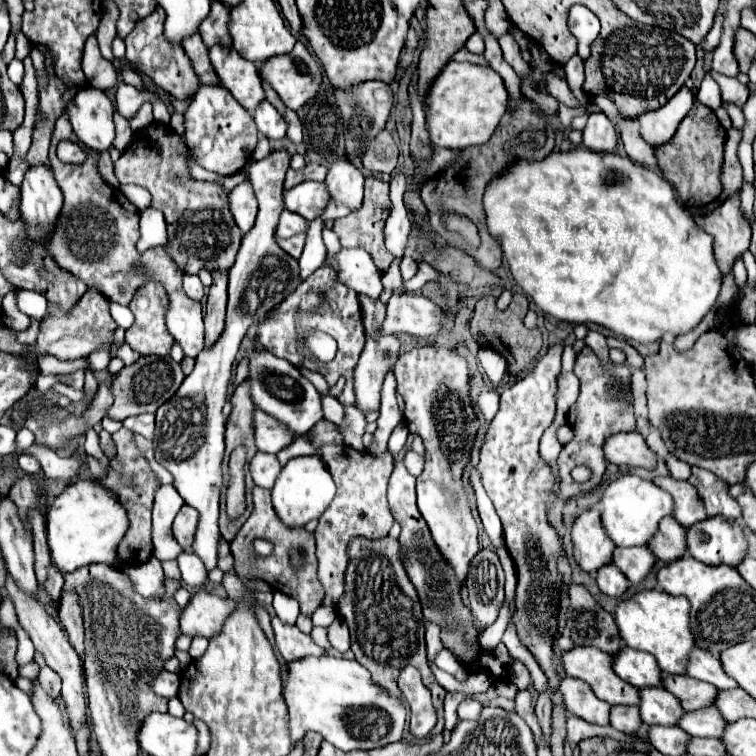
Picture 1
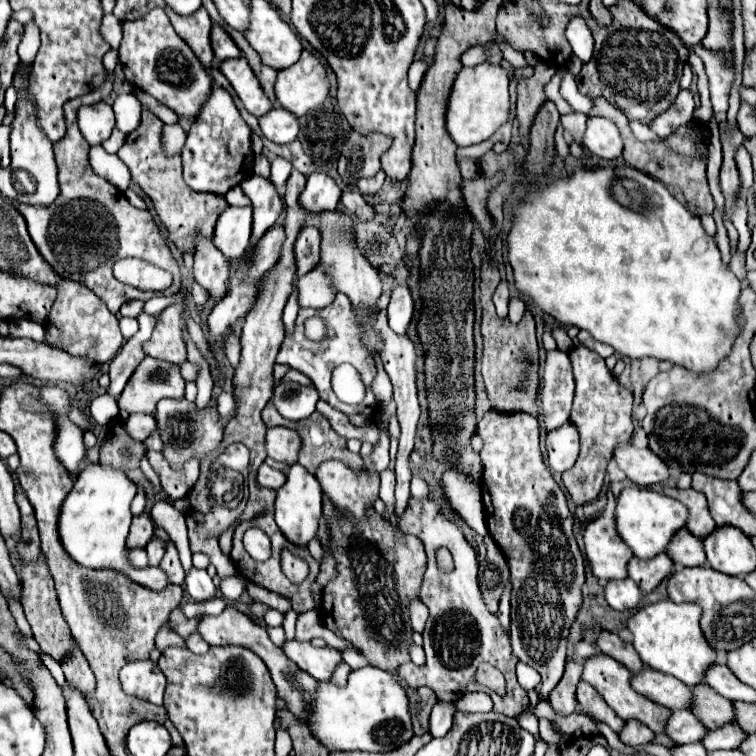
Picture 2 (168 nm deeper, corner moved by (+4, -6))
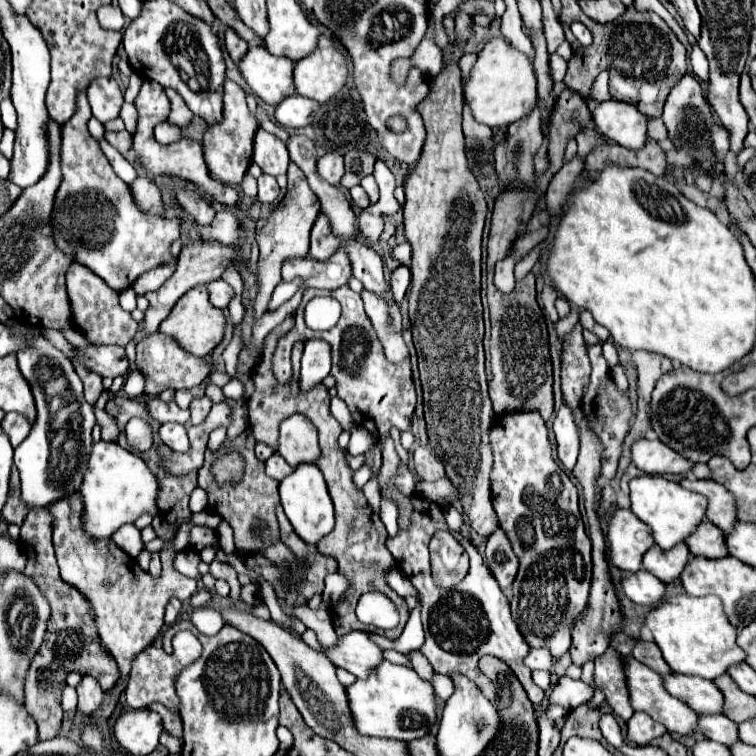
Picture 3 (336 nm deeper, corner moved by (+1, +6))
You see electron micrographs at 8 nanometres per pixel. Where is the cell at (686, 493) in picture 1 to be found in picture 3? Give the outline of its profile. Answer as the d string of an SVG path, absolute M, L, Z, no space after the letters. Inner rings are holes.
M681 480L681 486L691 490L691 492L699 492L703 496L707 496L709 506L707 506L707 518L719 526L725 534L731 532L731 528L735 526L737 520L737 506L733 506L733 494L719 482L715 480Z

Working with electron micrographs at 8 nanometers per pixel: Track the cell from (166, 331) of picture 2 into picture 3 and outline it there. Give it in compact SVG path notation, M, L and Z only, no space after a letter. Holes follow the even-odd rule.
M195 286L195 288L191 288L191 292L185 292L185 296L181 296L177 300L177 304L171 310L171 314L159 326L159 330L163 334L173 336L187 352L191 352L195 356L209 356L215 350L215 346L223 340L225 324L227 324L225 312L215 308L209 302L207 288L205 286Z

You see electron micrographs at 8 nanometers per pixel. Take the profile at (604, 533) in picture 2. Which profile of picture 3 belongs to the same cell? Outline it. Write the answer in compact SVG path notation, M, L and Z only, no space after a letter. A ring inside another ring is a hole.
M617 510L609 520L607 546L609 558L617 568L637 572L641 570L643 554L655 546L655 540L647 524L643 524L631 510Z

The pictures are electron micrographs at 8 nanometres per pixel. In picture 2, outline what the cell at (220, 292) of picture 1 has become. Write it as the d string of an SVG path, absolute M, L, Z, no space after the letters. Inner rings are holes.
M200 240L194 254L194 280L210 292L214 302L220 302L226 292L230 274L230 258L226 258L212 240Z

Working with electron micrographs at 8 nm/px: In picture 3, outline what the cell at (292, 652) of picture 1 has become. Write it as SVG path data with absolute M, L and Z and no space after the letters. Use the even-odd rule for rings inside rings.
M351 632L339 638L335 648L325 648L327 658L357 678L367 678L385 658L383 650L369 638L367 632Z

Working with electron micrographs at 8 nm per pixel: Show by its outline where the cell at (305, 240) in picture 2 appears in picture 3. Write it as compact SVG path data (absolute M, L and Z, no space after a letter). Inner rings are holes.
M319 214L319 218L315 220L315 226L311 230L311 250L309 250L309 256L313 256L315 260L327 260L337 250L339 250L339 240L333 236L331 226L327 222L327 216Z

